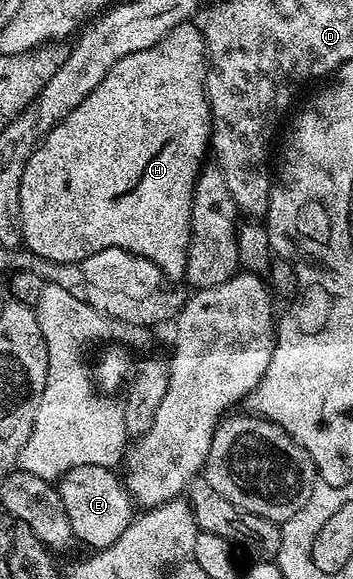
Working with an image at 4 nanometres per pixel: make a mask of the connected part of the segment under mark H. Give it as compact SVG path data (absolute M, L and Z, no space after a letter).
M194 23L178 25L172 31L168 31L168 35L160 39L160 43L144 51L136 51L136 55L124 55L124 59L120 59L120 63L116 63L116 67L112 67L112 71L108 71L104 79L100 79L98 86L69 115L50 128L50 132L42 138L38 148L28 159L24 167L24 175L20 179L20 219L25 248L56 263L72 263L96 251L104 251L108 247L120 247L148 259L167 279L185 278L190 246L190 212L194 198L194 184L211 148L210 104L206 98L207 64L206 39L202 36L201 28Z

